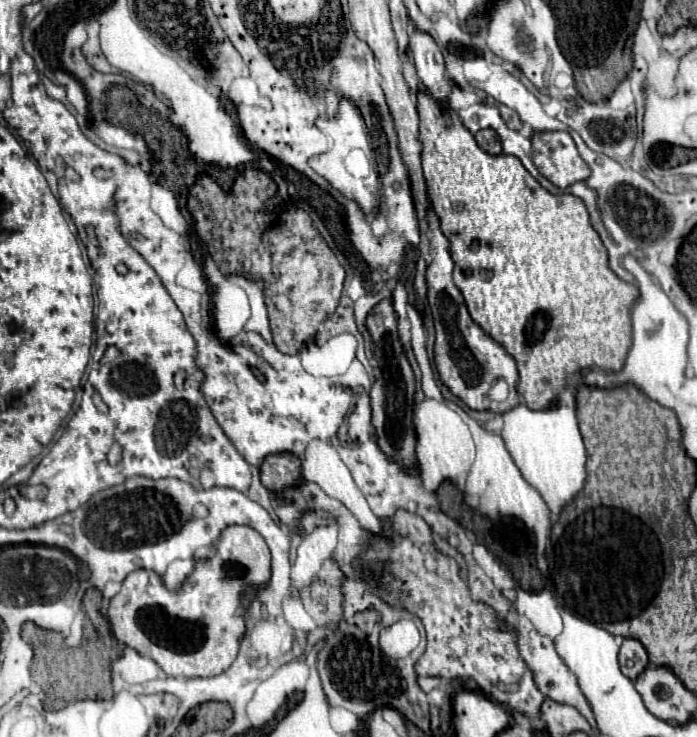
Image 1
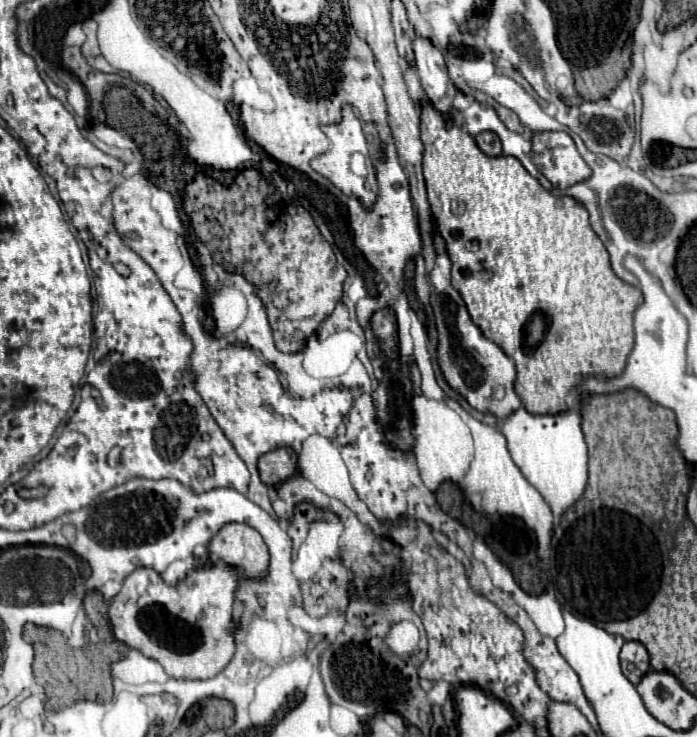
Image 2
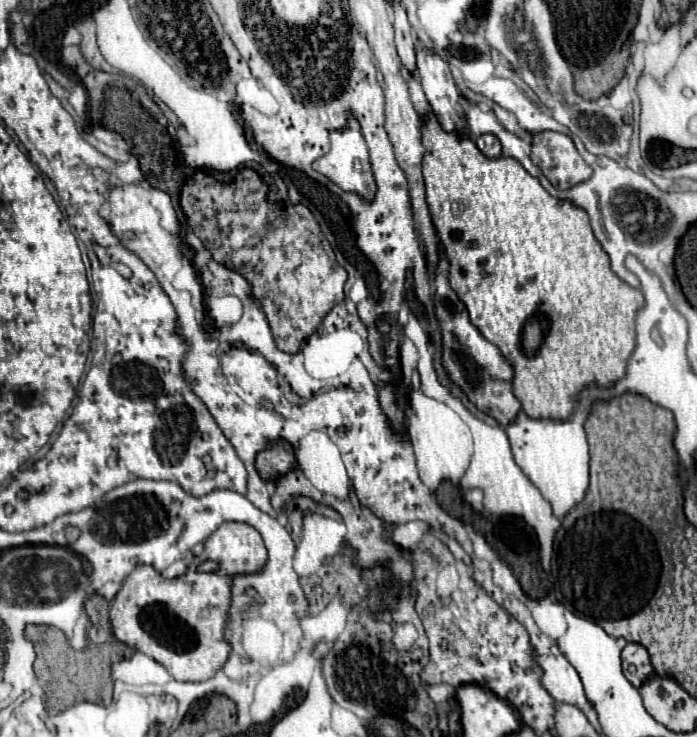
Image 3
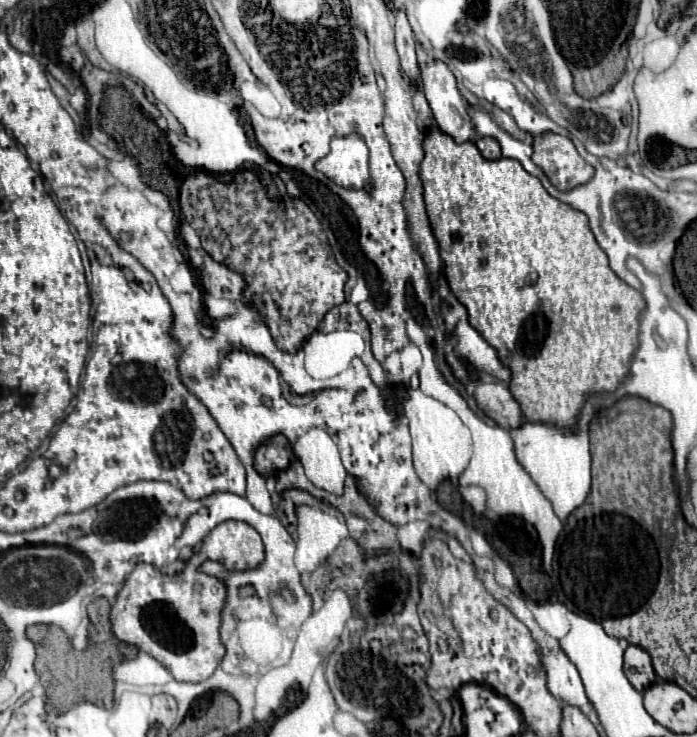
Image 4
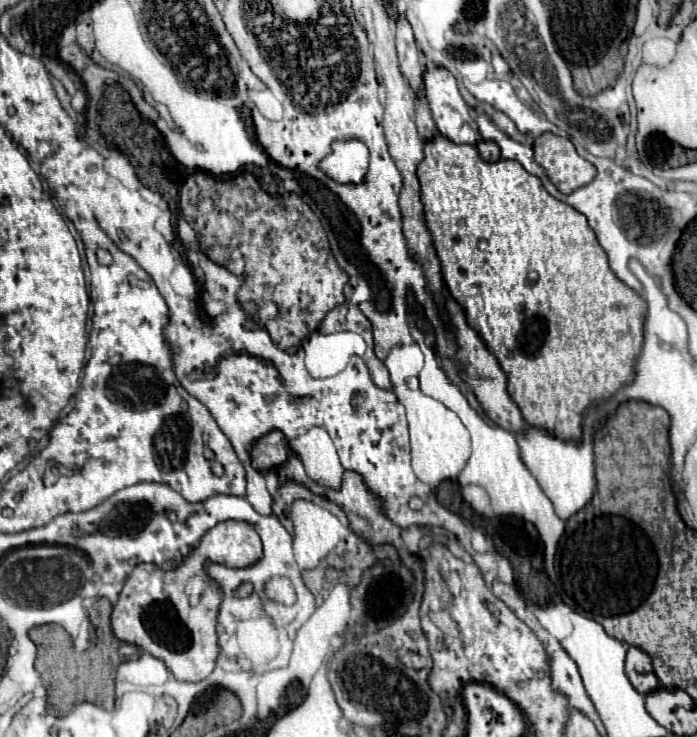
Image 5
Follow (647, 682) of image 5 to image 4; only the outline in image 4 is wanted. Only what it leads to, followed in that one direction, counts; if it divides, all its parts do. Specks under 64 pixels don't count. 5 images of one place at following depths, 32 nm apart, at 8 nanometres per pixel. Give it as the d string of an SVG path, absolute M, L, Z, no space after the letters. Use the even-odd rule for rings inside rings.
M628 646L624 652L624 672L630 684L638 690L644 692L650 688L650 684L656 684L656 672L652 668L650 656L646 650L640 646Z

